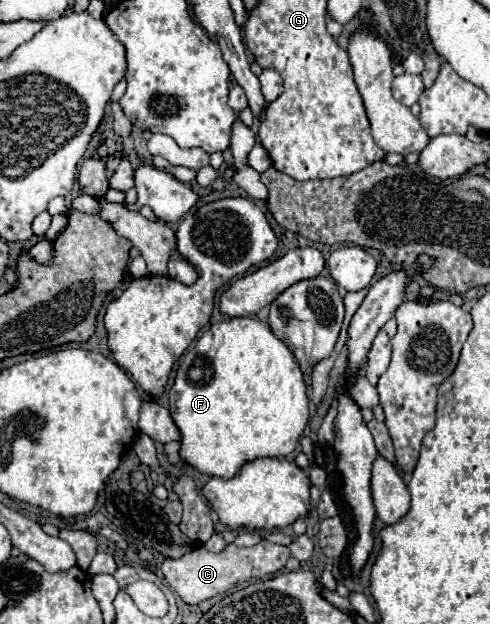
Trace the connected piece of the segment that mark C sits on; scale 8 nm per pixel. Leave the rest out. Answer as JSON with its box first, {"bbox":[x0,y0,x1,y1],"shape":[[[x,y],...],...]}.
{"bbox":[163,539,289,605],"shape":[[[261,539],[253,547],[237,547],[231,543],[223,553],[209,553],[203,547],[195,547],[191,553],[181,559],[165,559],[163,561],[163,577],[169,587],[187,603],[197,605],[205,599],[211,599],[219,593],[225,593],[249,579],[259,579],[265,575],[273,575],[285,567],[289,559],[289,549],[283,545],[275,545],[267,539]]]}

